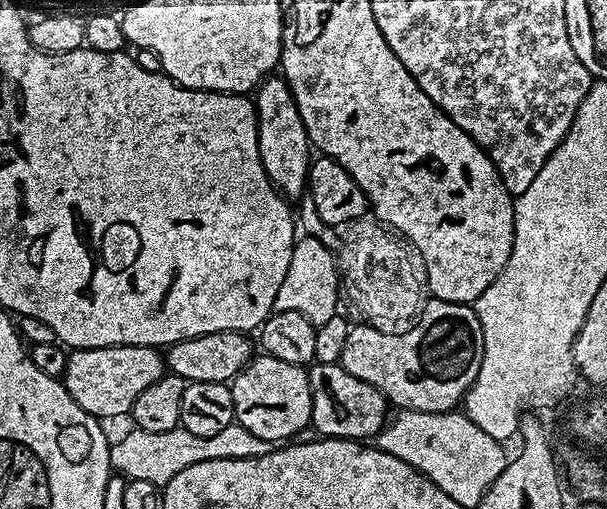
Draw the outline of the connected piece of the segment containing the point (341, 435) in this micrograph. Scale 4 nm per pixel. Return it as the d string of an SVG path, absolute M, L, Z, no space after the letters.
M312 363L307 368L307 377L311 395L310 427L316 428L320 437L360 442L366 441L366 436L378 437L389 419L389 405L381 390L369 386L369 382L361 382L361 378L353 378L340 363Z

